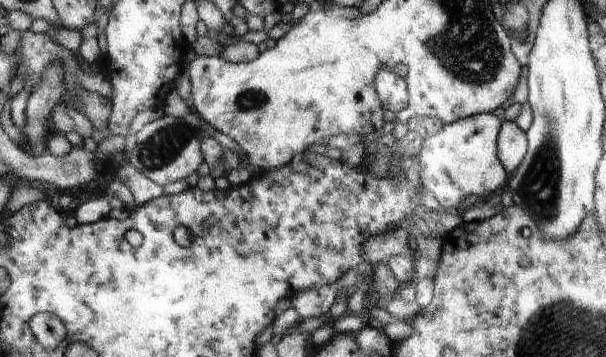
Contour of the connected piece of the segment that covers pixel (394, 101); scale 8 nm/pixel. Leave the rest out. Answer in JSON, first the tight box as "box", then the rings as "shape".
{"box":[375,70,410,115],"shape":[[[392,70],[381,71],[375,86],[383,102],[384,111],[388,110],[398,115],[407,108],[410,95],[402,73]]]}

